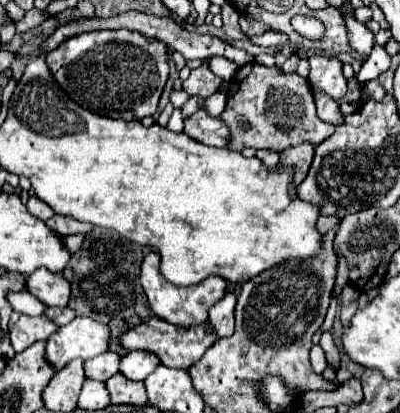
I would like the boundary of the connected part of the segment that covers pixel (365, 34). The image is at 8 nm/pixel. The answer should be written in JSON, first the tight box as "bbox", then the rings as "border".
{"bbox":[346,19,374,55],"border":[[[346,19],[346,27],[348,27],[350,45],[352,45],[356,51],[368,55],[370,49],[372,49],[374,33],[372,33],[366,25],[362,25],[360,21],[356,21],[356,19]]]}

